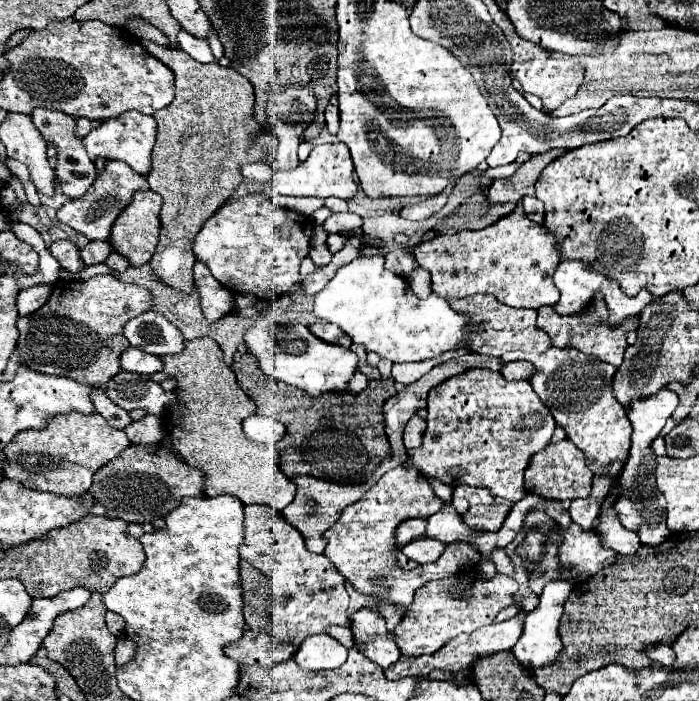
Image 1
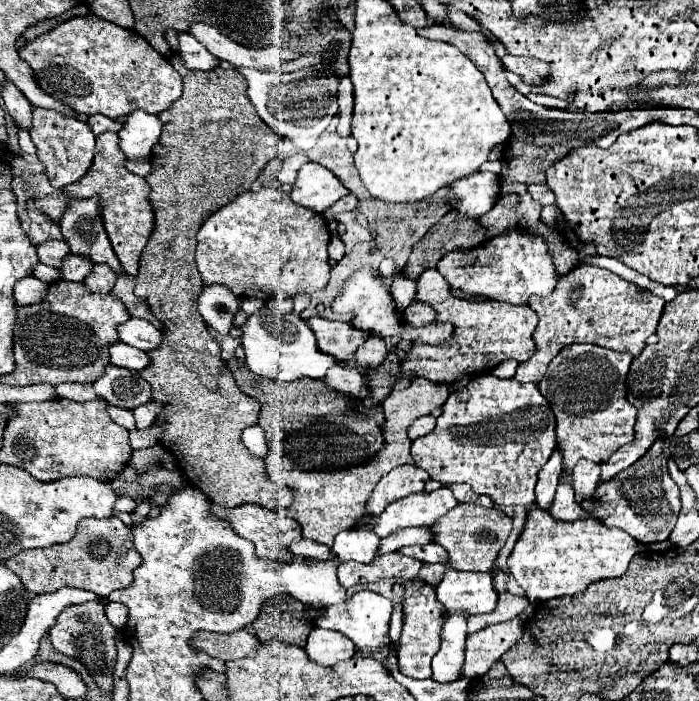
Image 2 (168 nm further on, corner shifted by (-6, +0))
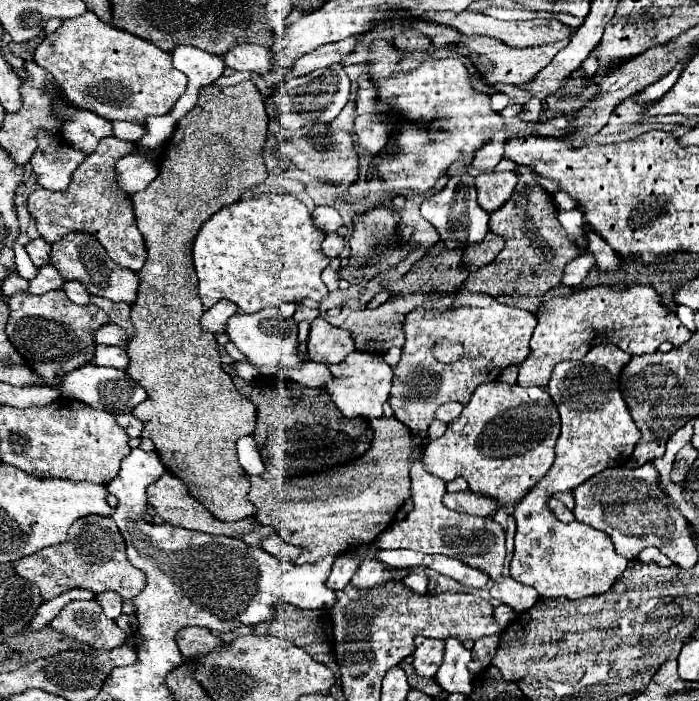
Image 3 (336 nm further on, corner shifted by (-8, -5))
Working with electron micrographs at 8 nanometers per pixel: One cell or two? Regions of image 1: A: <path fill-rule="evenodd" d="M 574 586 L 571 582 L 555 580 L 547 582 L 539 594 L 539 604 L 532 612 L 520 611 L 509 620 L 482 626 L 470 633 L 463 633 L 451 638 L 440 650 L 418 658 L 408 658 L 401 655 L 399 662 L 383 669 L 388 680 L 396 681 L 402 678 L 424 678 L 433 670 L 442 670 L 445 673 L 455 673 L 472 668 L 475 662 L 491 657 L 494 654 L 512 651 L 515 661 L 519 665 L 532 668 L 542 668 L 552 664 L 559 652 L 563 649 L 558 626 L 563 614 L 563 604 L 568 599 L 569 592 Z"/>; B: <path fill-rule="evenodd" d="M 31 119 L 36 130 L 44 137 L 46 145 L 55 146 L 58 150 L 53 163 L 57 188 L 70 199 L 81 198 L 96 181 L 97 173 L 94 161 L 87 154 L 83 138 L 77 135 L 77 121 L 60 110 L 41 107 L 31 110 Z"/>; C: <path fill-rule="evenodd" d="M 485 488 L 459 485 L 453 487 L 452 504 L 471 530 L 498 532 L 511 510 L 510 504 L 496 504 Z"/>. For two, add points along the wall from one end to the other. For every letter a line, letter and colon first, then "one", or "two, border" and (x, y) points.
A: two, border (527, 612), (520, 621), (520, 635), (511, 650)
B: one
C: two, border (494, 503), (471, 505), (461, 515)

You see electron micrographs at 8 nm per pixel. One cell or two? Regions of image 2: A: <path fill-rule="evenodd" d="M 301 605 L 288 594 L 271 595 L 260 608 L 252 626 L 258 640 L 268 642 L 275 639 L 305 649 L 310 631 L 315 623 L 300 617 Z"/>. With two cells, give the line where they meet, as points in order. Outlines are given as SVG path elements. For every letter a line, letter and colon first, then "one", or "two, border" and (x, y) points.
A: one

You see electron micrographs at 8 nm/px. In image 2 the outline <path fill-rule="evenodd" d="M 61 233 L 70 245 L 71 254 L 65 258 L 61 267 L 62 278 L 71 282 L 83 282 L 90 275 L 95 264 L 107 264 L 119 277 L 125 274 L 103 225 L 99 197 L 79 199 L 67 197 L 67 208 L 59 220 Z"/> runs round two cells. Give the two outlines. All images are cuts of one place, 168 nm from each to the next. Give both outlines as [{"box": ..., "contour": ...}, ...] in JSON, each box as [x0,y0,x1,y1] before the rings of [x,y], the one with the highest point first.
[{"box":[59,197,125,277],"contour":[[[67,197],[67,208],[59,220],[59,225],[67,245],[70,245],[71,254],[82,254],[90,257],[94,265],[107,264],[118,277],[125,274],[116,253],[112,249],[108,234],[106,234],[99,197],[86,199]]]},{"box":[59,254,94,282],"contour":[[[69,254],[59,269],[62,272],[63,280],[83,282],[90,275],[94,266],[94,262],[91,261],[90,257],[82,254]]]}]

